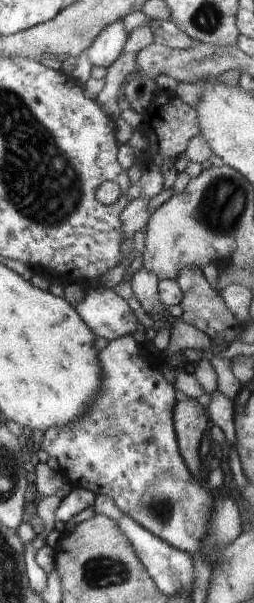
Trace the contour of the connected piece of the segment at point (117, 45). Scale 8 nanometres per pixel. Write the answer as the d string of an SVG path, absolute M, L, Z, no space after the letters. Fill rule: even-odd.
M122 19L106 25L88 48L88 59L92 65L106 68L112 65L120 57L128 36Z

